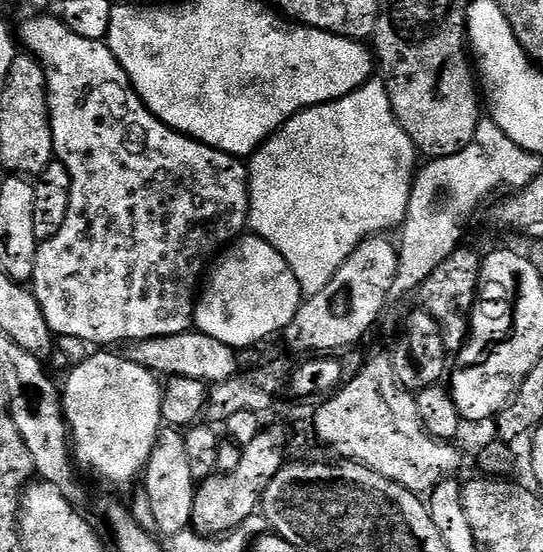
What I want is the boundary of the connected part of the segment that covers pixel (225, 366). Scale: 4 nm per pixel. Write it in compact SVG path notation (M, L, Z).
M197 328L185 330L171 338L155 338L153 342L136 342L127 345L125 357L132 359L136 364L148 368L154 374L171 378L187 378L200 380L207 384L225 384L231 378L239 377L239 351L228 344L220 344L220 340L212 340L212 336L201 334Z

